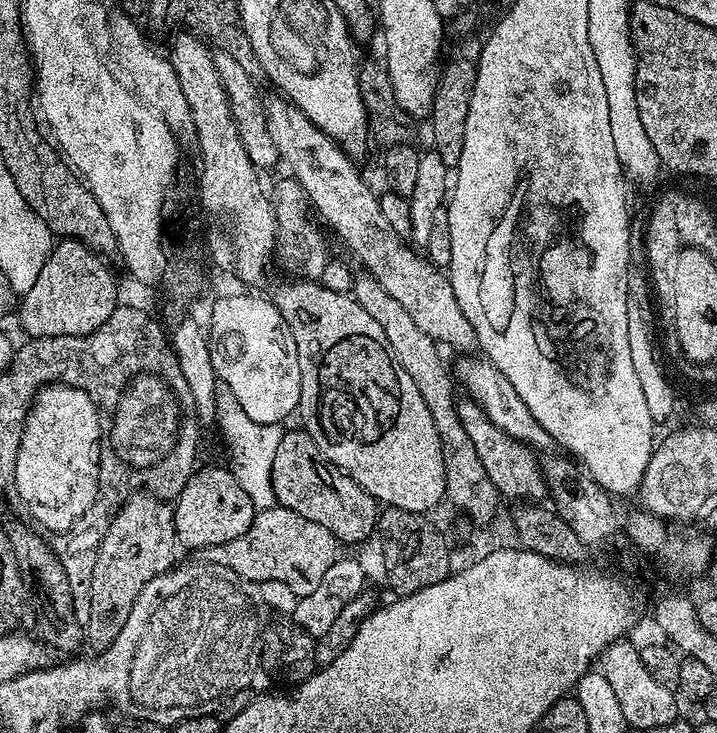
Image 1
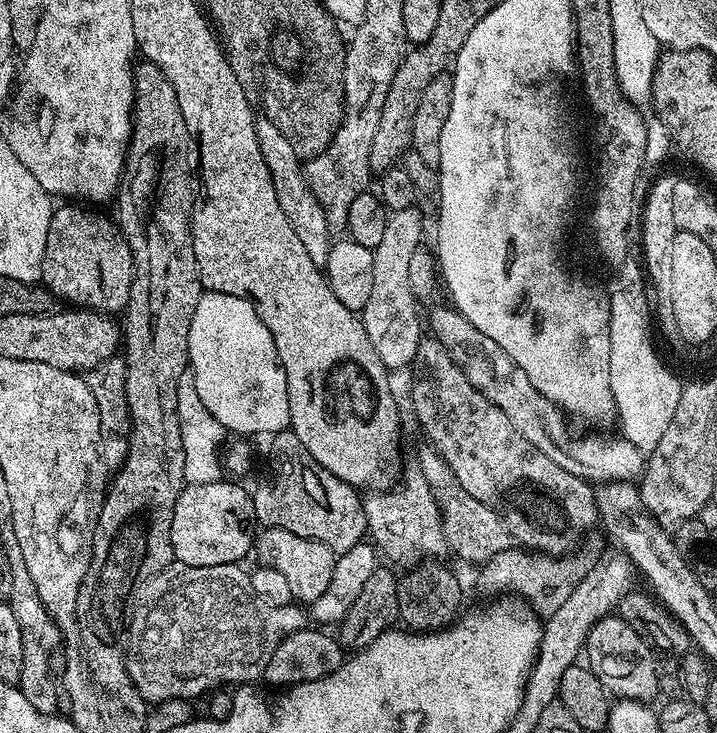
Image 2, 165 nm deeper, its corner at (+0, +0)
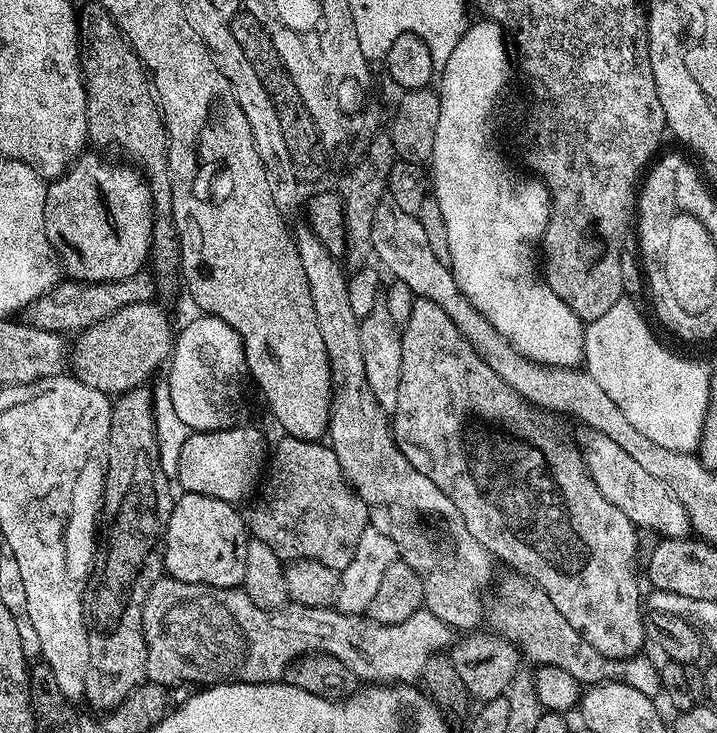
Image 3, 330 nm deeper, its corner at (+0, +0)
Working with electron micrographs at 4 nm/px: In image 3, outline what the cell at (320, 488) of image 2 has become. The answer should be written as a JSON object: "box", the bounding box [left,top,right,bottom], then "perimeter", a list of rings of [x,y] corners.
{"box":[250,435,370,573],"perimeter":[[[285,435],[283,439],[270,452],[270,463],[262,484],[264,497],[253,510],[252,520],[250,516],[251,535],[266,542],[266,546],[270,546],[270,550],[274,550],[280,560],[313,560],[340,573],[343,568],[350,566],[350,558],[354,558],[358,538],[362,538],[362,534],[370,526],[368,508],[344,479],[344,471],[331,446],[314,440],[300,440],[297,436]]]}

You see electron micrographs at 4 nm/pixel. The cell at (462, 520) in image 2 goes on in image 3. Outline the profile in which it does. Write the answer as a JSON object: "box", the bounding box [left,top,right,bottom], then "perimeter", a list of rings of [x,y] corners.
{"box":[490,574,661,698],"perimeter":[[[507,574],[495,581],[496,605],[491,605],[490,620],[497,633],[506,640],[511,640],[520,649],[520,655],[525,661],[533,660],[533,665],[558,666],[561,670],[567,670],[574,674],[581,685],[606,684],[613,680],[626,686],[634,686],[634,690],[642,690],[642,694],[653,698],[661,695],[660,669],[654,663],[651,664],[644,654],[639,656],[627,656],[621,660],[612,660],[609,656],[598,654],[566,618],[562,618],[562,610],[550,602],[550,598],[542,589],[529,580],[528,577],[519,574]]]}

